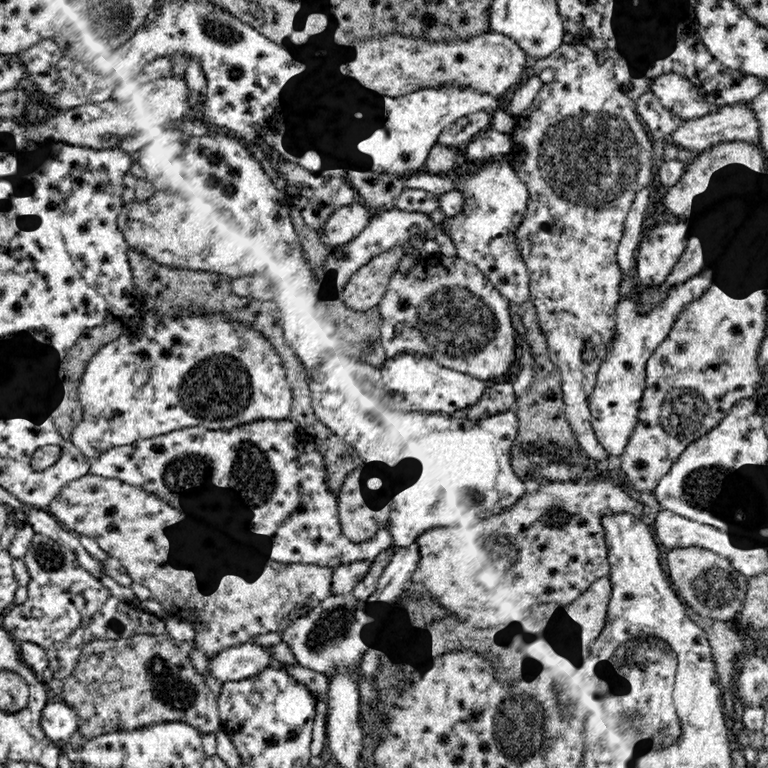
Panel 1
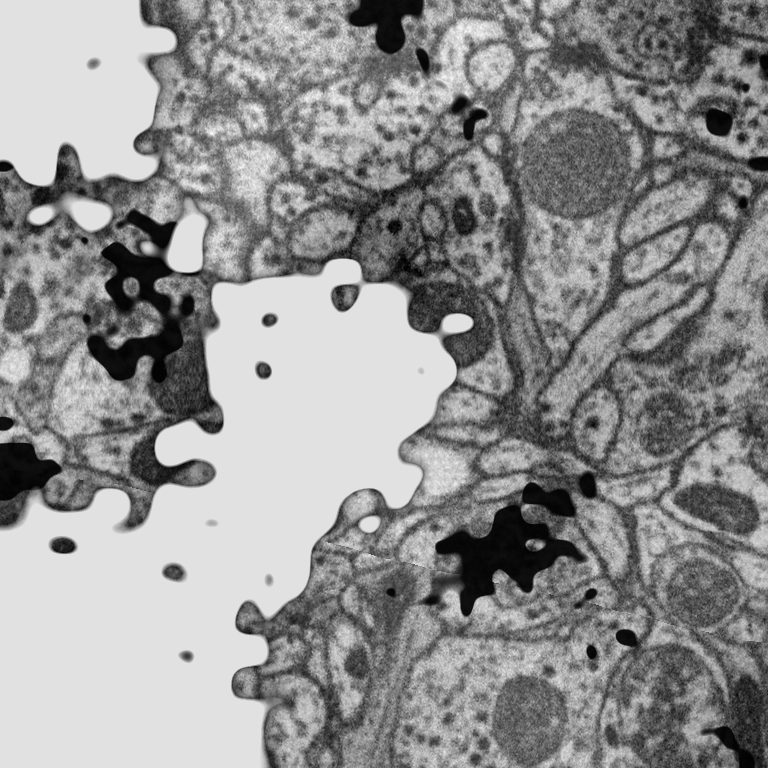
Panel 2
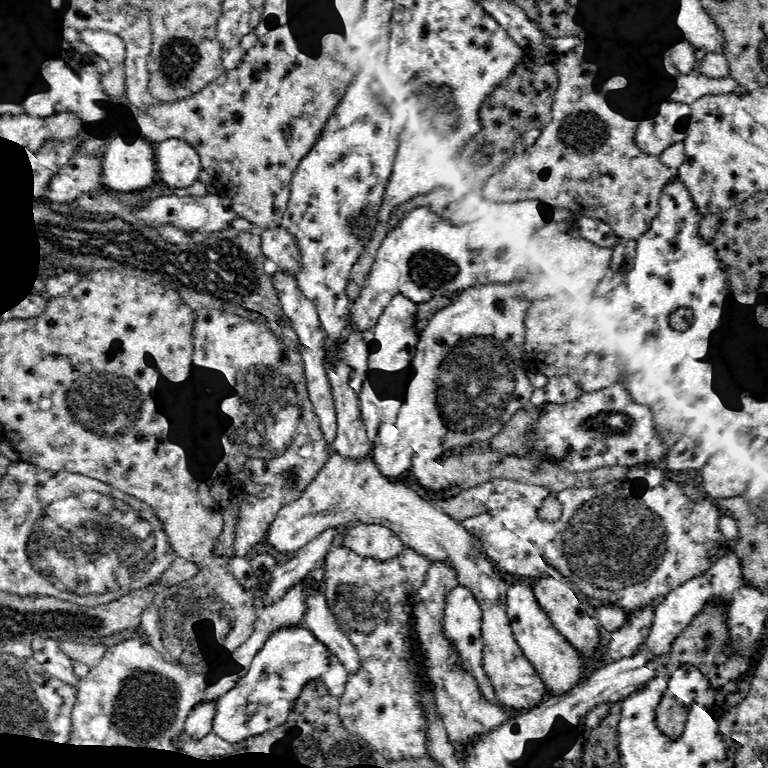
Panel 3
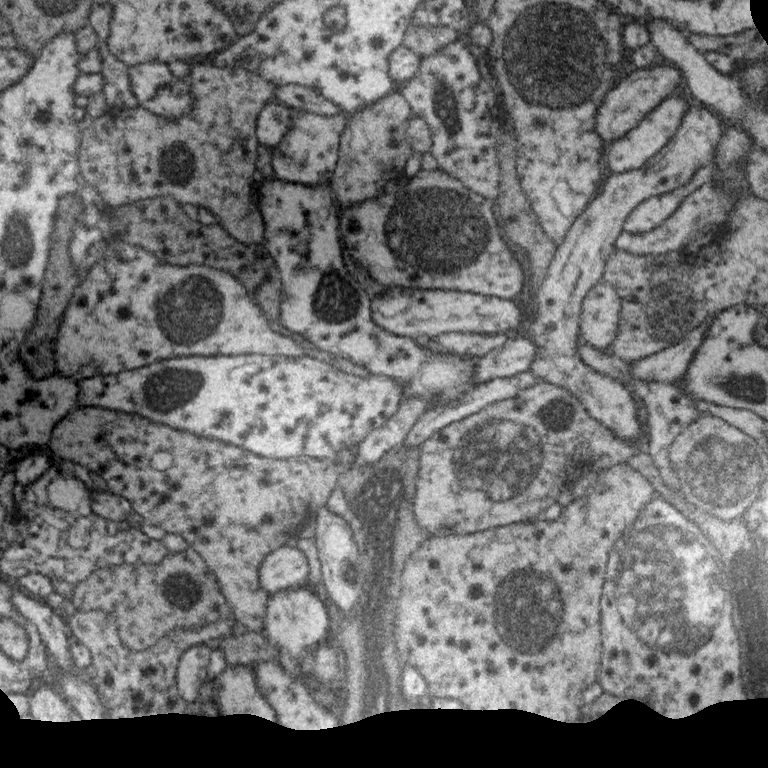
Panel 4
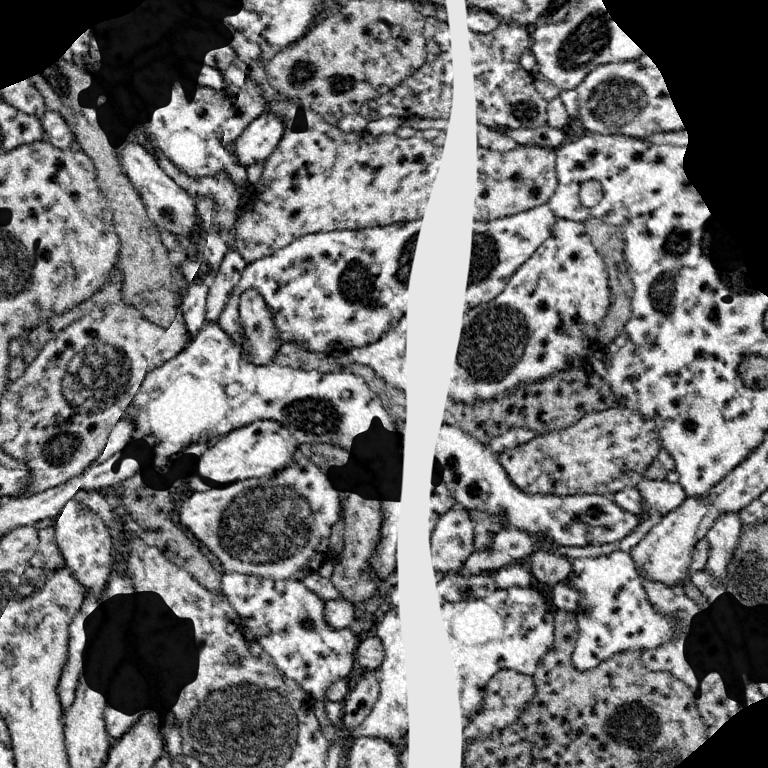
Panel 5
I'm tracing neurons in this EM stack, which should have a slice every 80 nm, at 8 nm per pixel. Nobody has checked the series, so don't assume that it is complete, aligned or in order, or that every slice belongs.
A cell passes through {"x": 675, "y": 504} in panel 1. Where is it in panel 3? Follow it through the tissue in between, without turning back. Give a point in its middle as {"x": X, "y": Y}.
{"x": 291, "y": 657}

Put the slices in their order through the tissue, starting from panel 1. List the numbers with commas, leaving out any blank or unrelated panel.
1, 5, 2, 4, 3

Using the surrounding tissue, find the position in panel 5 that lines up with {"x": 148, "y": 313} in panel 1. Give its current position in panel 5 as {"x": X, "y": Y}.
{"x": 585, "y": 369}

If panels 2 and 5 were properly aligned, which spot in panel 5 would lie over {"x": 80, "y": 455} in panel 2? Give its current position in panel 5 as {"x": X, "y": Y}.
{"x": 539, "y": 217}

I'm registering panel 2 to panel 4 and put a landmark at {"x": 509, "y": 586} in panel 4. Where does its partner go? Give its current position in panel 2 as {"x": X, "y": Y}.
{"x": 512, "y": 695}

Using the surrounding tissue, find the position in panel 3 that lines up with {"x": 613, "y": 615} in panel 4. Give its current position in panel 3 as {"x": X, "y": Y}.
{"x": 80, "y": 487}

